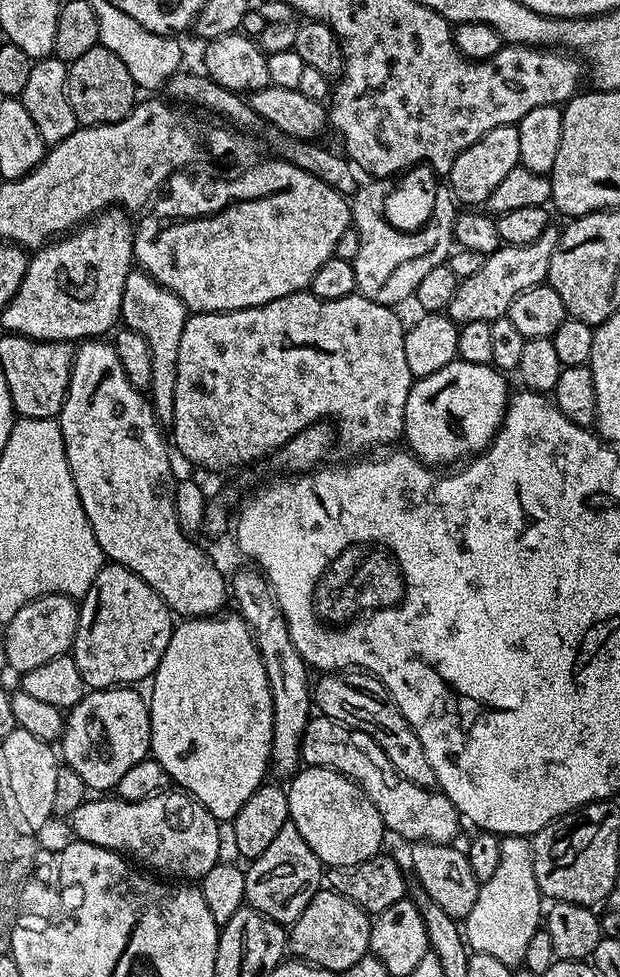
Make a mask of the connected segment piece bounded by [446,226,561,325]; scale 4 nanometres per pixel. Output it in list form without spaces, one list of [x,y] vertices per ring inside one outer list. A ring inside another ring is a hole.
[[[549,226],[532,244],[526,246],[503,245],[497,252],[484,258],[478,274],[470,274],[470,278],[459,281],[454,290],[454,298],[450,298],[446,315],[455,320],[457,325],[466,322],[486,322],[508,315],[510,302],[522,294],[522,290],[530,290],[534,286],[547,281],[547,270],[550,258],[559,244],[561,229]]]

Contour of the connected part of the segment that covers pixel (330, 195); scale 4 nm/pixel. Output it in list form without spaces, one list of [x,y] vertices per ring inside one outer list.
[[[181,170],[176,175],[168,179],[170,190],[176,190],[176,192],[163,192],[151,201],[150,207],[143,213],[144,216],[134,228],[134,235],[136,241],[132,247],[132,255],[135,263],[138,265],[139,271],[144,272],[150,278],[154,278],[162,286],[166,286],[166,290],[170,290],[174,294],[178,294],[178,298],[182,298],[182,302],[188,308],[189,313],[195,314],[198,312],[233,312],[234,310],[242,310],[243,308],[257,308],[263,304],[268,304],[271,300],[281,300],[283,296],[289,296],[295,292],[303,292],[309,287],[314,278],[314,274],[318,274],[318,270],[322,270],[322,262],[326,262],[331,256],[336,255],[336,247],[338,246],[338,240],[342,238],[342,234],[346,234],[346,230],[352,223],[352,210],[349,201],[337,194],[334,190],[330,190],[330,186],[326,186],[326,182],[322,182],[318,178],[314,178],[314,174],[308,173],[307,176],[296,176],[300,180],[294,182],[294,188],[288,192],[288,188],[278,188],[278,190],[272,190],[272,192],[266,192],[266,194],[258,194],[258,196],[250,196],[250,198],[236,198],[236,200],[228,200],[226,204],[222,204],[220,208],[214,208],[214,210],[208,210],[208,212],[200,212],[200,214],[180,214],[180,216],[172,216],[174,212],[170,210],[176,210],[176,206],[202,206],[206,204],[198,200],[190,200],[192,198],[192,192],[178,192],[178,186],[190,186],[190,182],[186,182],[186,178],[189,173]]]

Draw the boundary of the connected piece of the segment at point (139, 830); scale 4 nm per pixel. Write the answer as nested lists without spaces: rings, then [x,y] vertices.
[[[165,790],[145,800],[131,802],[112,798],[105,820],[78,819],[71,821],[71,835],[75,839],[121,853],[137,865],[145,864],[140,866],[153,868],[148,870],[168,878],[196,882],[218,862],[218,830],[221,821],[210,815],[194,797],[183,790]]]

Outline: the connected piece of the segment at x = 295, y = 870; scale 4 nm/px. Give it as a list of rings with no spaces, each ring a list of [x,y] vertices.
[[[288,823],[282,826],[282,830],[278,830],[265,852],[258,854],[258,858],[247,865],[244,877],[247,907],[258,910],[274,922],[290,926],[296,921],[298,914],[302,914],[302,910],[310,906],[310,898],[321,891],[322,865],[314,850],[306,846],[306,838],[298,834],[298,826]]]

